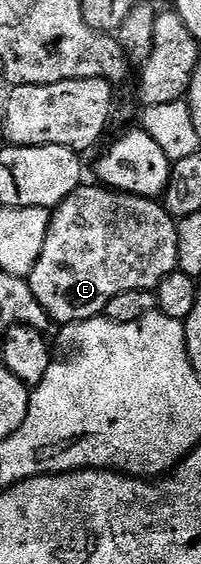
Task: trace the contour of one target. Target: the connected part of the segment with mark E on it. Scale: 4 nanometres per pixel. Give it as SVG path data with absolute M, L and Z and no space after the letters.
M80 186L53 209L39 260L28 275L36 302L58 326L103 315L117 295L157 289L158 283L178 266L178 225L157 199L127 196L105 186L86 187Z

